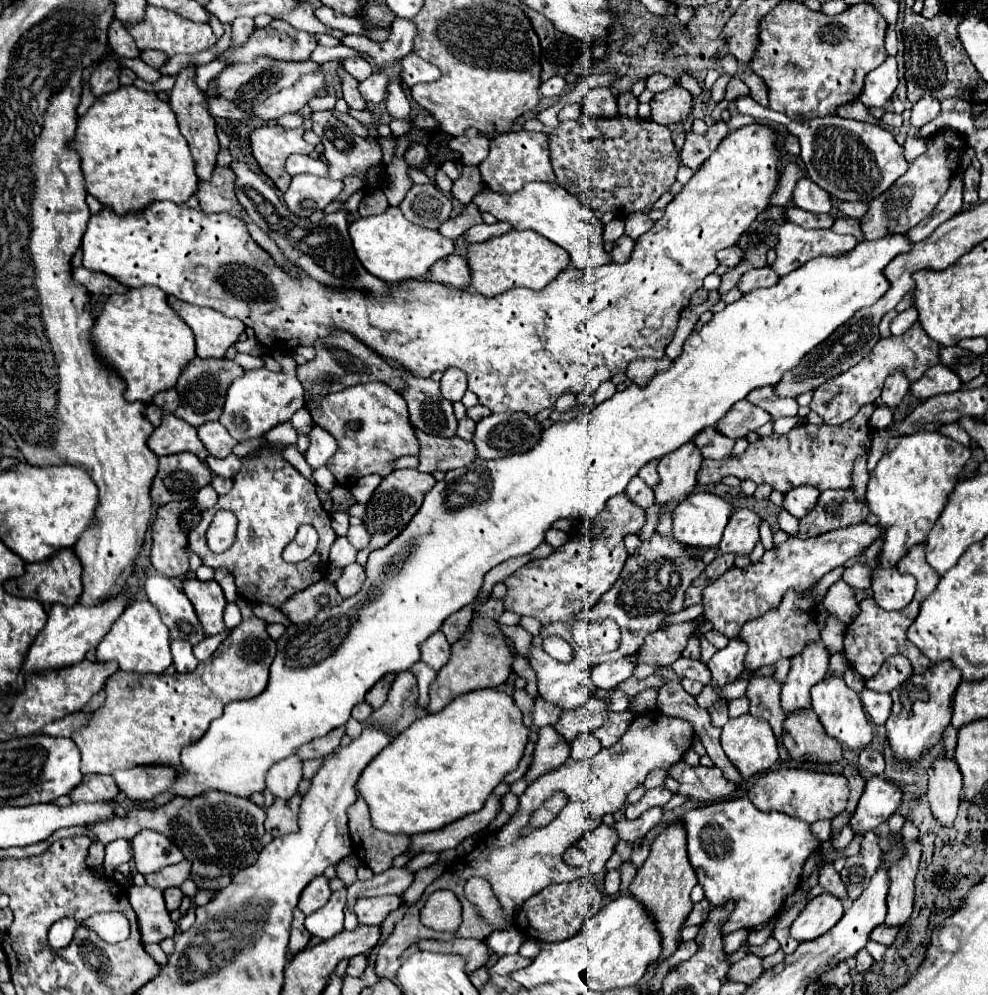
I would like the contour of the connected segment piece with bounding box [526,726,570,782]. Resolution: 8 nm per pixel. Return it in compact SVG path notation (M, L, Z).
M552 726L540 728L538 742L534 748L534 764L530 766L526 778L532 782L550 770L556 770L566 762L568 756L570 756L568 742L564 742L564 738Z

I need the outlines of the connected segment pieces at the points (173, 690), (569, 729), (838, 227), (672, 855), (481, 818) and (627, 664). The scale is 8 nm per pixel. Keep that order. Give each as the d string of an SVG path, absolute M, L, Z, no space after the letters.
M236 600L242 612L242 622L230 632L230 636L218 646L210 660L200 662L194 672L188 674L136 674L136 672L114 672L106 680L106 700L90 714L86 726L74 732L70 738L82 754L80 772L88 774L112 774L116 770L134 768L140 764L172 764L180 768L180 750L184 744L192 744L204 736L210 722L222 714L222 708L234 700L248 700L258 696L268 684L268 668L276 654L276 642L268 638L266 624L254 616L250 604Z
M590 698L582 708L566 710L554 728L566 740L574 740L578 734L594 732L596 728L604 726L604 722L608 720L608 714L610 714L610 710L602 708L602 700Z
M838 216L832 224L832 230L836 234L850 234L854 236L858 242L864 240L864 234L860 230L860 220L852 220L852 218L846 218L846 216Z
M672 822L672 826L664 828L660 832L660 836L656 836L656 840L650 846L650 856L646 858L642 868L638 868L638 874L630 884L630 892L648 908L648 912L656 920L658 930L662 934L660 960L668 958L678 948L680 930L686 922L686 916L692 910L690 892L696 886L696 882L698 882L696 874L688 862L688 854L686 854L686 830L682 830L680 822Z
M492 794L480 812L468 814L468 816L464 816L464 818L460 818L460 820L456 820L440 830L412 836L410 852L420 854L420 852L442 852L448 848L456 848L464 838L484 830L496 818L500 808L502 808L500 796Z
M620 658L614 662L600 662L592 670L592 684L600 690L612 690L616 684L624 682L624 678L632 676L634 664L630 658Z

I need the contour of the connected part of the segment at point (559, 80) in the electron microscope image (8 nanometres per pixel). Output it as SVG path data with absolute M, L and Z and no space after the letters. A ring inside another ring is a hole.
M552 76L550 80L542 82L540 86L540 94L550 98L550 96L562 96L566 92L566 82L562 76Z

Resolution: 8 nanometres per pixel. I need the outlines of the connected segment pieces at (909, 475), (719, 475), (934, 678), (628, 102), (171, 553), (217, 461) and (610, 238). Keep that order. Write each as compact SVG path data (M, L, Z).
M916 432L912 436L900 436L890 446L896 446L896 448L886 452L880 458L876 468L870 472L870 482L868 482L868 490L866 490L866 500L870 504L870 510L878 518L880 526L884 528L884 545L873 568L896 566L898 560L908 552L910 546L926 540L936 518L940 516L938 510L944 508L944 500L948 500L948 494L954 490L956 480L958 480L964 464L970 458L970 450L966 446L958 444L956 440L952 440L940 432Z
M864 406L850 422L842 426L814 426L814 424L800 424L792 428L786 436L770 434L758 438L754 444L746 448L744 454L726 460L704 460L698 482L710 484L720 482L724 476L736 476L740 480L752 480L756 484L770 484L774 490L788 492L796 486L810 484L816 490L828 488L848 488L852 486L852 464L856 456L868 454L866 448L860 446L858 440L870 434L868 418L876 406Z
M942 660L932 664L924 674L910 676L904 684L890 692L894 706L890 718L886 720L886 730L890 748L894 750L896 758L920 758L924 750L930 750L934 744L940 742L944 728L950 724L952 718L952 696L960 680L960 670L950 660Z
M624 92L618 96L618 112L620 114L628 114L630 118L636 116L638 110L638 98L632 92Z
M184 500L184 502L170 502L170 504L164 504L158 508L156 512L156 520L152 524L152 566L172 578L172 576L186 576L188 574L188 558L186 558L186 552L184 552L184 546L186 546L186 534L180 526L180 516L186 508L190 508L194 502L192 500Z
M230 454L224 459L209 455L205 463L214 474L223 478L232 478L241 468L241 461L234 454Z
M612 218L608 224L604 224L604 242L616 242L624 234L624 220Z

